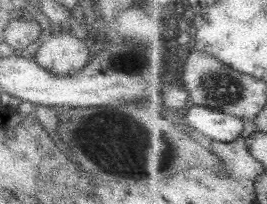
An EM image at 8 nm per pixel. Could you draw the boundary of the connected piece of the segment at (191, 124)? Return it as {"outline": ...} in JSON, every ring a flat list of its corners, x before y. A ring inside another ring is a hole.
{"outline":[[191,105,177,119,189,130,197,130,212,141,237,141,245,128,245,121,225,112]]}

